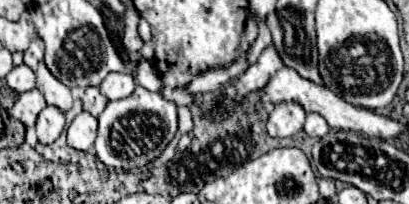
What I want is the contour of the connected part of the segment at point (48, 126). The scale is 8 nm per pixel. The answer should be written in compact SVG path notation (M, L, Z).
M47 105L43 109L43 113L39 113L37 117L37 139L43 145L51 145L57 141L57 137L61 135L61 131L65 129L65 115L59 113L59 109Z

